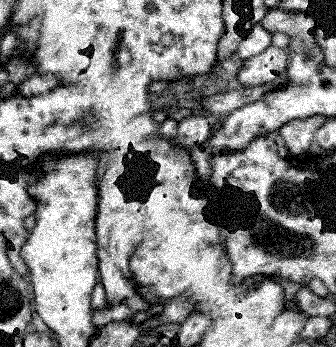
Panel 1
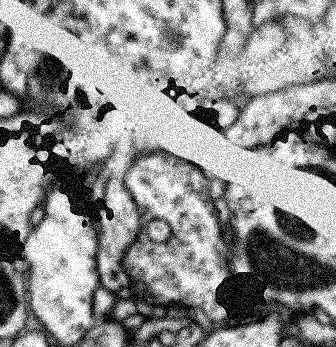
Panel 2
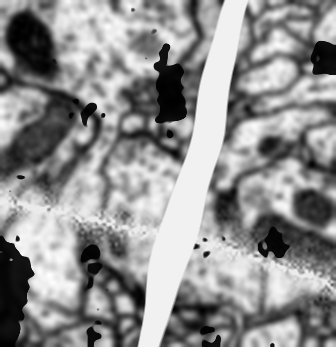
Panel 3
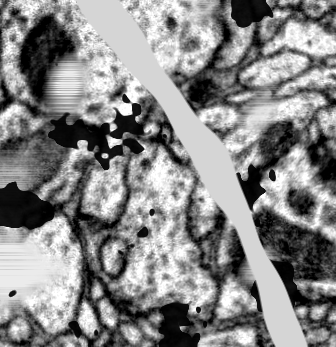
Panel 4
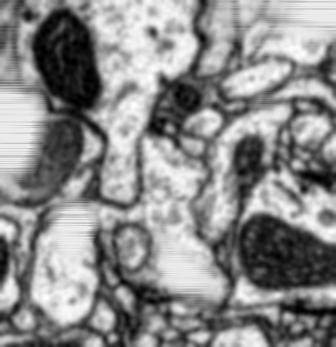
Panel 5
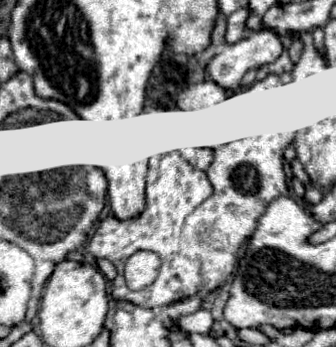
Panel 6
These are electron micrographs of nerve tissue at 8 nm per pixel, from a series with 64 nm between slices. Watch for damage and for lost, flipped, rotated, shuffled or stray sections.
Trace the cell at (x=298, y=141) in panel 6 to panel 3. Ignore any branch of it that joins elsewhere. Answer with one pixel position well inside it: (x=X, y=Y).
(x=323, y=141)

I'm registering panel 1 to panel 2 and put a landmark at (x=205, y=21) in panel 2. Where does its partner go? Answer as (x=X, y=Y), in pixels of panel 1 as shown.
(x=201, y=24)

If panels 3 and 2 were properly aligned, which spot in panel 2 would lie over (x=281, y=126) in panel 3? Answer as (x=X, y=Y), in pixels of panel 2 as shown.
(x=286, y=106)

